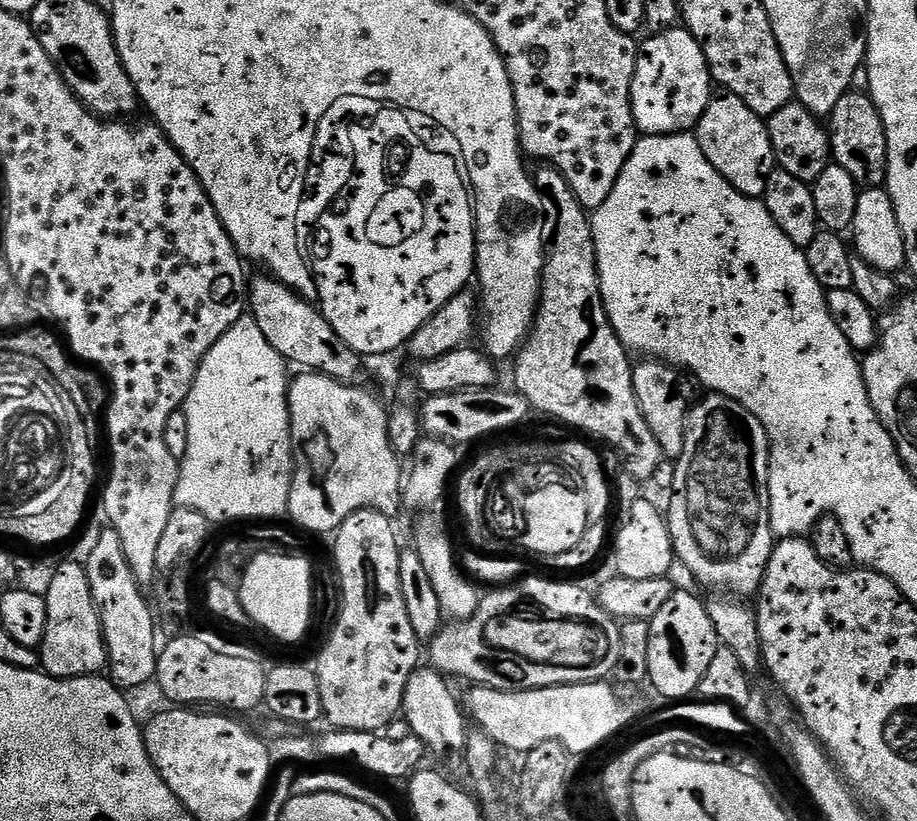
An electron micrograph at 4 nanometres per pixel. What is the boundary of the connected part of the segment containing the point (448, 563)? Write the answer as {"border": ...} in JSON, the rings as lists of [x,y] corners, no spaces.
{"border":[[[424,514],[421,516],[424,516],[421,518],[420,522],[416,526],[416,556],[415,559],[419,562],[419,564],[426,569],[426,575],[430,577],[430,586],[434,586],[434,594],[438,594],[438,606],[440,607],[439,613],[441,617],[447,618],[448,616],[450,619],[449,621],[452,622],[463,622],[465,620],[468,620],[475,614],[475,612],[478,610],[478,606],[480,605],[480,597],[482,595],[482,588],[477,581],[473,580],[471,576],[468,575],[467,572],[464,571],[461,561],[458,559],[458,552],[456,556],[456,548],[454,545],[452,545],[452,536],[450,533],[448,533],[448,524],[446,521],[443,520],[440,516],[428,516],[432,514]]]}

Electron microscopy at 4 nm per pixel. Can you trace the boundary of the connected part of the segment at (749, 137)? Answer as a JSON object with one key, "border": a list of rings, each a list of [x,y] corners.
{"border":[[[721,91],[713,95],[706,106],[700,121],[696,123],[694,135],[698,146],[702,146],[702,154],[744,196],[763,197],[766,182],[773,168],[777,167],[776,156],[772,153],[772,143],[768,133],[768,125],[742,98]]]}

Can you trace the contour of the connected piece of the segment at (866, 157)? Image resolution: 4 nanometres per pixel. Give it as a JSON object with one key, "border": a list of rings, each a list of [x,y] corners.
{"border":[[[849,90],[834,106],[826,127],[832,137],[832,159],[861,188],[878,188],[888,178],[888,147],[882,114],[867,92]]]}

